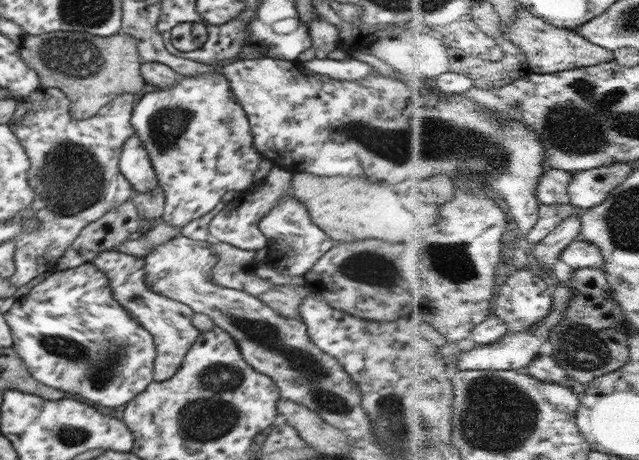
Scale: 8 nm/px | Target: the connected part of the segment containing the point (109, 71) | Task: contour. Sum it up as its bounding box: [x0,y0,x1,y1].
[18,31,146,118]

